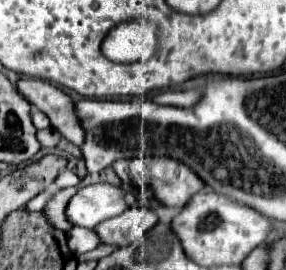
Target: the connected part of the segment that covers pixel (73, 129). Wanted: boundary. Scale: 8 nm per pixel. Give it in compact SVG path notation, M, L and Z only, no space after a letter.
M19 80L17 90L49 116L53 128L61 132L63 138L73 142L77 148L83 146L85 132L79 124L79 118L75 116L75 104L71 96L43 80Z

